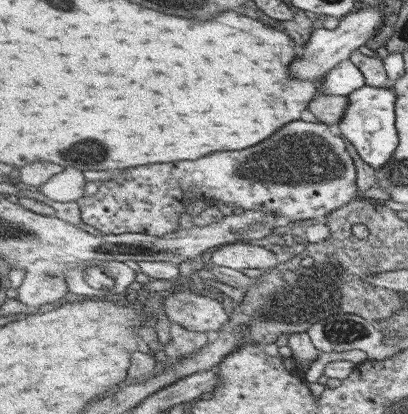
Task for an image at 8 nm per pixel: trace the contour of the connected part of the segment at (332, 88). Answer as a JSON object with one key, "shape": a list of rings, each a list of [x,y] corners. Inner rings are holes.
{"shape":[[[351,59],[344,61],[339,67],[323,79],[320,91],[324,95],[351,95],[368,84],[363,70]]]}

